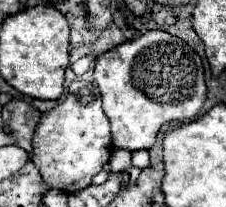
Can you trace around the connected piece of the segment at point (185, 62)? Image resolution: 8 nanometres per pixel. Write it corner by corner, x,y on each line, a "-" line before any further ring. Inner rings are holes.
147,31
135,41
125,41
111,51
105,51
95,59
93,67
95,85
103,97
103,111
111,123
113,145
127,151
151,149
155,145
159,129
169,121
193,121
205,103
205,79
199,55
183,43
179,37
167,31

